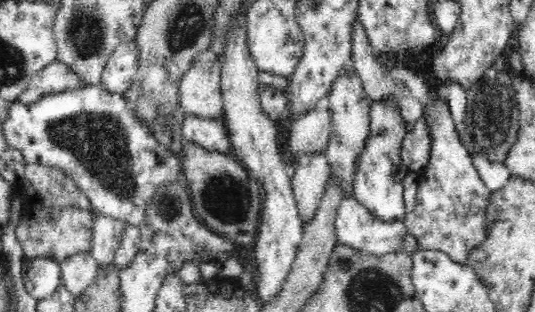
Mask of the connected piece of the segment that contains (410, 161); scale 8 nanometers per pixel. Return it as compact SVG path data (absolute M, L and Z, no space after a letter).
M424 119L413 124L414 130L408 132L401 148L403 166L410 171L420 173L430 161L432 138L426 128Z

